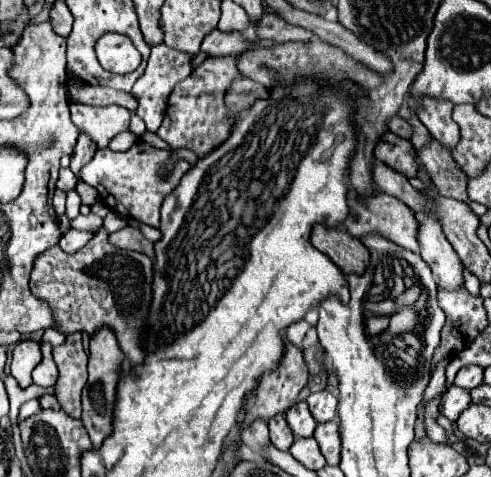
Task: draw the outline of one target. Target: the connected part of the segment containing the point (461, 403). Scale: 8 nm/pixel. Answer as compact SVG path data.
M451 385L447 389L447 393L443 395L443 403L441 403L441 413L445 417L449 417L451 421L455 421L471 403L471 395L469 391L457 387L457 385Z

